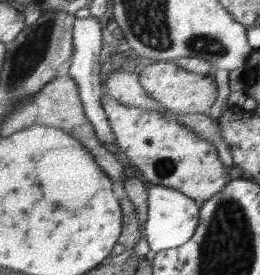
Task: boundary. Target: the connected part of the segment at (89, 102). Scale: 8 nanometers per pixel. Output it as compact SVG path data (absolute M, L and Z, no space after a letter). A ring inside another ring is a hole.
M89 16L88 18L77 18L73 25L73 38L72 43L74 44L74 53L65 67L64 75L71 77L78 86L78 95L82 100L82 105L85 111L86 117L90 120L90 123L95 129L95 134L100 143L106 145L107 143L116 143L114 139L114 133L112 133L112 127L106 117L105 111L101 106L101 95L102 95L102 83L100 81L101 75L101 51L102 50L102 39L101 39L102 28L100 27L100 20L96 16Z

